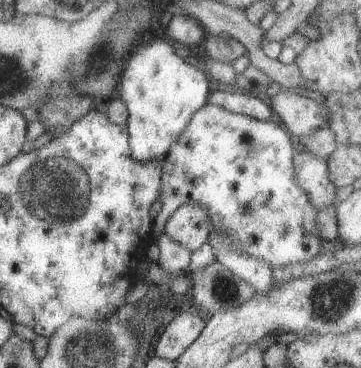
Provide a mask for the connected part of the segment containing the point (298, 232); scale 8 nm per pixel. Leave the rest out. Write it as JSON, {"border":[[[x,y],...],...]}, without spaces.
{"border":[[[209,101],[192,115],[180,139],[162,160],[162,208],[154,220],[152,234],[160,235],[172,213],[182,205],[196,203],[208,211],[212,228],[220,237],[230,239],[238,253],[246,253],[270,265],[270,269],[300,263],[308,265],[326,247],[316,225],[317,211],[310,195],[296,183],[293,164],[294,145],[280,123],[260,121],[228,111]]]}

